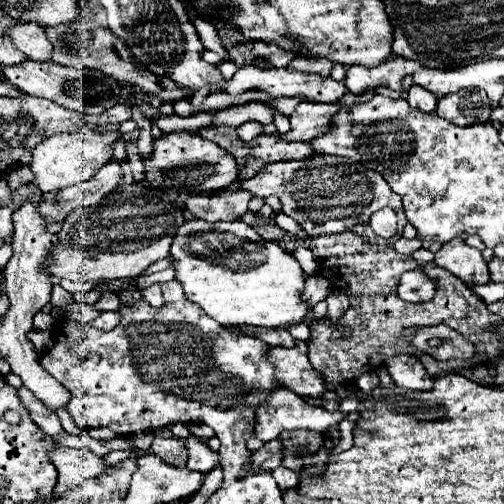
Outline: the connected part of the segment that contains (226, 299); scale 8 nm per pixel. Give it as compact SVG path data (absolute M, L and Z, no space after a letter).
M185 221L171 243L169 259L175 269L175 279L181 283L185 297L197 303L211 319L215 319L221 325L289 327L307 321L305 315L309 311L309 305L301 301L305 273L299 261L293 255L285 253L277 243L265 241L259 245L259 235L241 221Z

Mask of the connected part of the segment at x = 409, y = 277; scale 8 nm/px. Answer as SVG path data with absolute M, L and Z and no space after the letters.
M417 267L413 271L403 273L403 277L399 281L397 293L405 301L421 303L421 301L433 299L435 289L437 289L437 281L435 279L429 279L429 275Z

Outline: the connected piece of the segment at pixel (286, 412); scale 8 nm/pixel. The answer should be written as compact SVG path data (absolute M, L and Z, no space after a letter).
M277 387L277 391L273 391L273 395L269 395L269 399L265 399L265 403L261 403L261 407L257 407L257 427L255 427L255 437L263 443L277 439L277 435L281 431L293 431L293 429L311 429L311 431L321 431L325 433L329 427L337 427L341 423L341 419L345 419L345 415L341 411L327 411L323 407L315 407L309 405L303 397L295 395L293 391L285 389L285 387Z

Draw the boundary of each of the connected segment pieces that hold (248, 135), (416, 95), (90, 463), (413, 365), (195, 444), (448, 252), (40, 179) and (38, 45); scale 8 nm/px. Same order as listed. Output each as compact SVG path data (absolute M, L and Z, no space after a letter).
M247 121L247 123L243 123L241 127L237 127L237 135L239 135L243 141L251 141L251 139L255 139L255 137L261 135L261 133L263 133L263 125L257 123L257 121Z
M411 87L407 93L407 101L413 109L425 111L425 113L433 113L437 107L437 97L429 91L425 91L423 87Z
M55 445L49 453L49 459L57 467L59 479L55 487L55 497L61 497L67 489L73 489L75 485L81 485L89 477L97 477L107 467L101 461L101 457L93 455L89 449L71 449L71 447L59 447Z
M411 353L395 355L393 359L389 359L389 363L385 363L385 367L399 387L407 387L407 389L433 387L433 379L427 375L423 363L419 361L419 357Z
M189 435L183 443L185 443L185 449L189 453L189 457L187 457L189 469L199 471L199 473L209 473L215 467L215 463L219 463L219 453L211 451L207 447L207 443L197 439L195 435Z
M451 239L435 253L435 265L447 269L449 273L457 275L461 281L469 285L489 283L489 269L487 261L483 259L479 249L469 247L463 239Z
M83 125L73 133L59 133L45 139L41 145L33 149L33 161L29 165L33 171L33 183L39 187L41 193L53 193L63 187L93 179L93 175L105 163L109 163L109 141L115 141L121 137L117 127L119 125L107 125L109 131L103 135L103 133L97 133L95 127Z
M17 23L5 31L13 45L33 61L51 61L51 43L37 23Z

